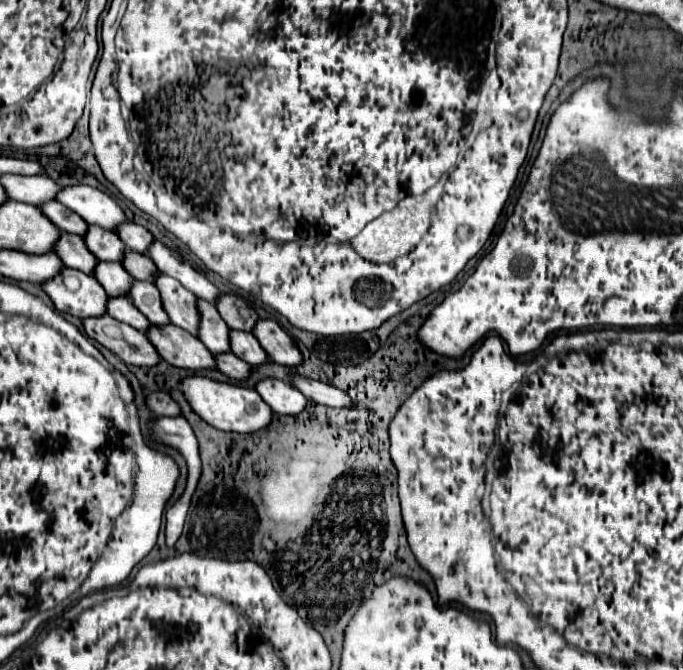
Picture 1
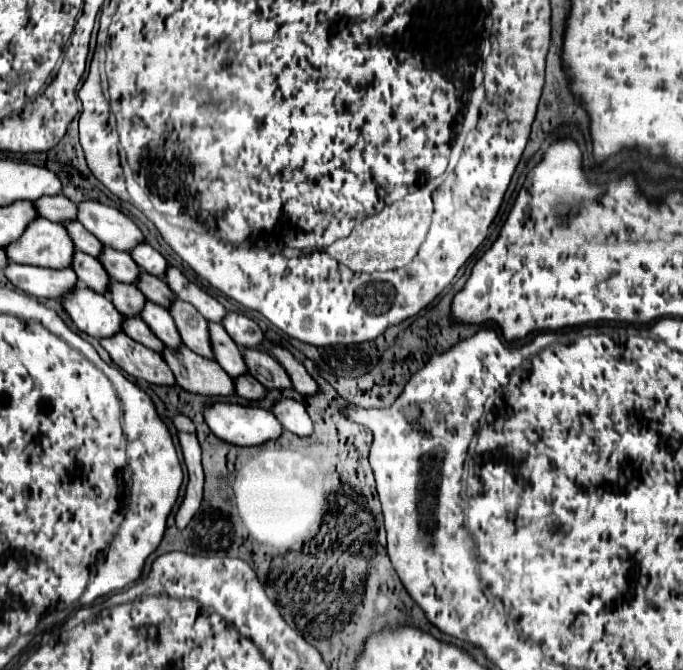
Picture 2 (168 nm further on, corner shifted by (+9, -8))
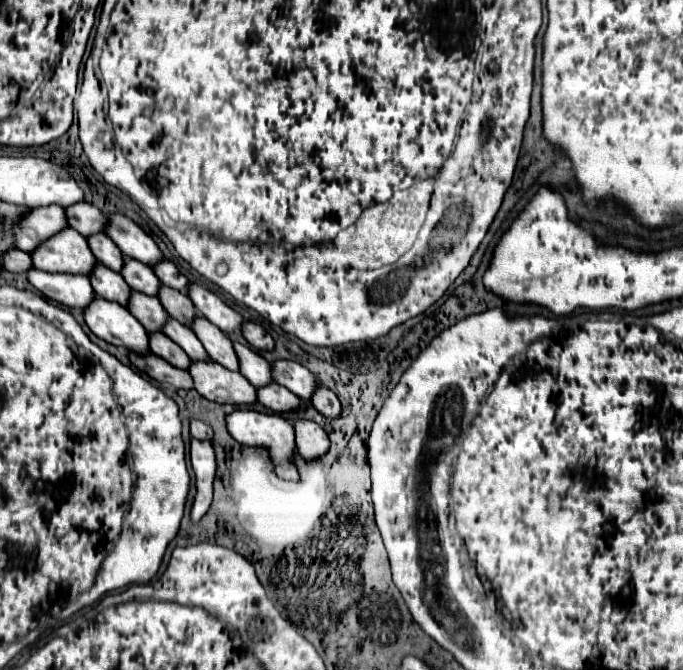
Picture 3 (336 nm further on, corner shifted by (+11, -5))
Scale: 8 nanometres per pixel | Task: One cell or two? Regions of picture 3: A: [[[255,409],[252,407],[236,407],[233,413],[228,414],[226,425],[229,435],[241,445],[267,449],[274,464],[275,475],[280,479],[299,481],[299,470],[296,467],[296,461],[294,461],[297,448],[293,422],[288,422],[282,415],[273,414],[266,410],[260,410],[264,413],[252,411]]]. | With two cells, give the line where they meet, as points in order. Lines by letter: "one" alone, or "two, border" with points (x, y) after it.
A: one

